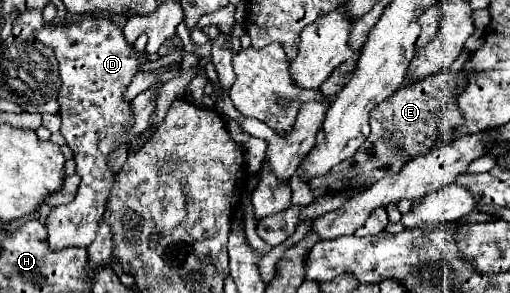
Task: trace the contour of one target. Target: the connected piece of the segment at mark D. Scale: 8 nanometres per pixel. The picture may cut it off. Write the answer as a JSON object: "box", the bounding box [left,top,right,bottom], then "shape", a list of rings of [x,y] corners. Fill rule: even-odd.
{"box":[36,18,146,252],"shape":[[[82,18],[66,26],[44,26],[36,38],[50,46],[58,58],[62,90],[58,96],[62,128],[60,134],[74,152],[76,172],[82,178],[76,198],[66,206],[54,206],[46,218],[48,248],[52,252],[62,248],[86,248],[94,240],[98,222],[104,216],[108,196],[114,186],[114,174],[108,168],[108,154],[114,146],[126,142],[132,122],[130,104],[124,102],[124,90],[138,72],[138,64],[146,58],[136,54],[124,40],[122,30],[106,18]]]}

